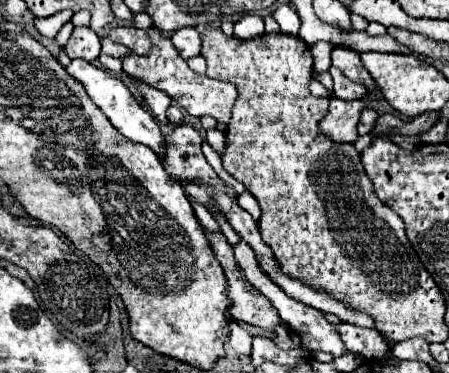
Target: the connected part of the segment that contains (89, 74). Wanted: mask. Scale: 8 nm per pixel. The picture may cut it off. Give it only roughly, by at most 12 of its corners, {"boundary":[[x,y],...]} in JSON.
{"boundary":[[82,59],[66,67],[124,137],[164,153],[156,119],[120,79]]}

